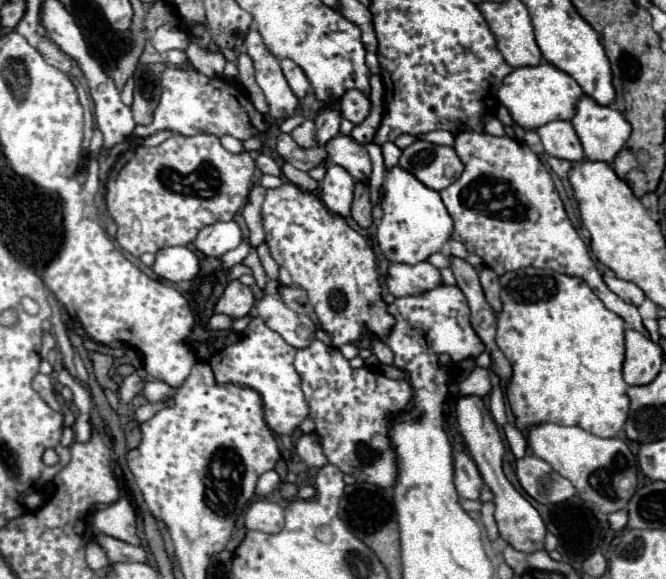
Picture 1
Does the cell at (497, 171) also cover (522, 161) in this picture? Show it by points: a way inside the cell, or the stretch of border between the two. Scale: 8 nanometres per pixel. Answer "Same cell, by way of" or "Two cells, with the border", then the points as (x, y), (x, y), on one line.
Same cell, by way of (507, 156)

